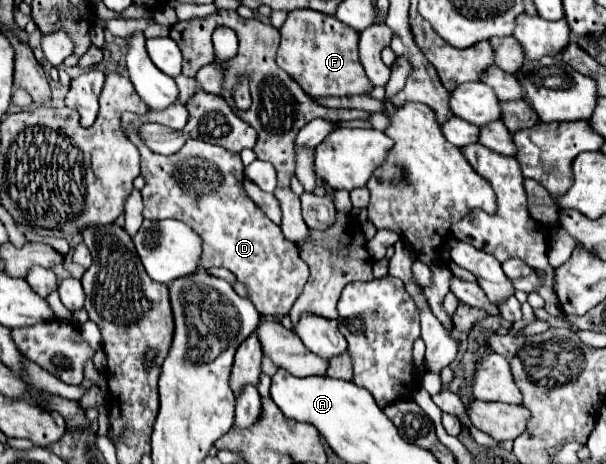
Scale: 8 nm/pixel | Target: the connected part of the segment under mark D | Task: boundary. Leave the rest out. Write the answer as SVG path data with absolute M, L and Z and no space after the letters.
M174 102L174 106L168 106L166 110L148 110L146 114L140 114L140 119L137 123L134 113L125 112L121 127L140 150L140 175L146 180L146 186L142 188L144 218L174 218L194 228L202 238L202 268L228 268L242 284L246 284L248 296L262 316L286 316L308 282L308 266L300 258L298 246L284 240L280 226L250 202L242 188L244 166L240 154L192 138L172 156L148 150L138 138L135 127L154 120L172 130L182 130L188 120L188 110L180 102Z

